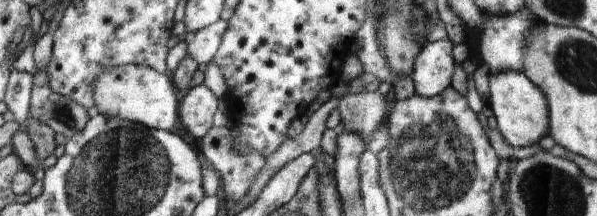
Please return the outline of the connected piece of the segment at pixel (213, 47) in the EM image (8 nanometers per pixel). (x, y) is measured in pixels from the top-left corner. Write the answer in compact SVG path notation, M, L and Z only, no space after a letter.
M220 18L208 27L190 32L184 40L187 43L187 55L199 63L209 64L219 48L222 36L227 30L228 22Z

